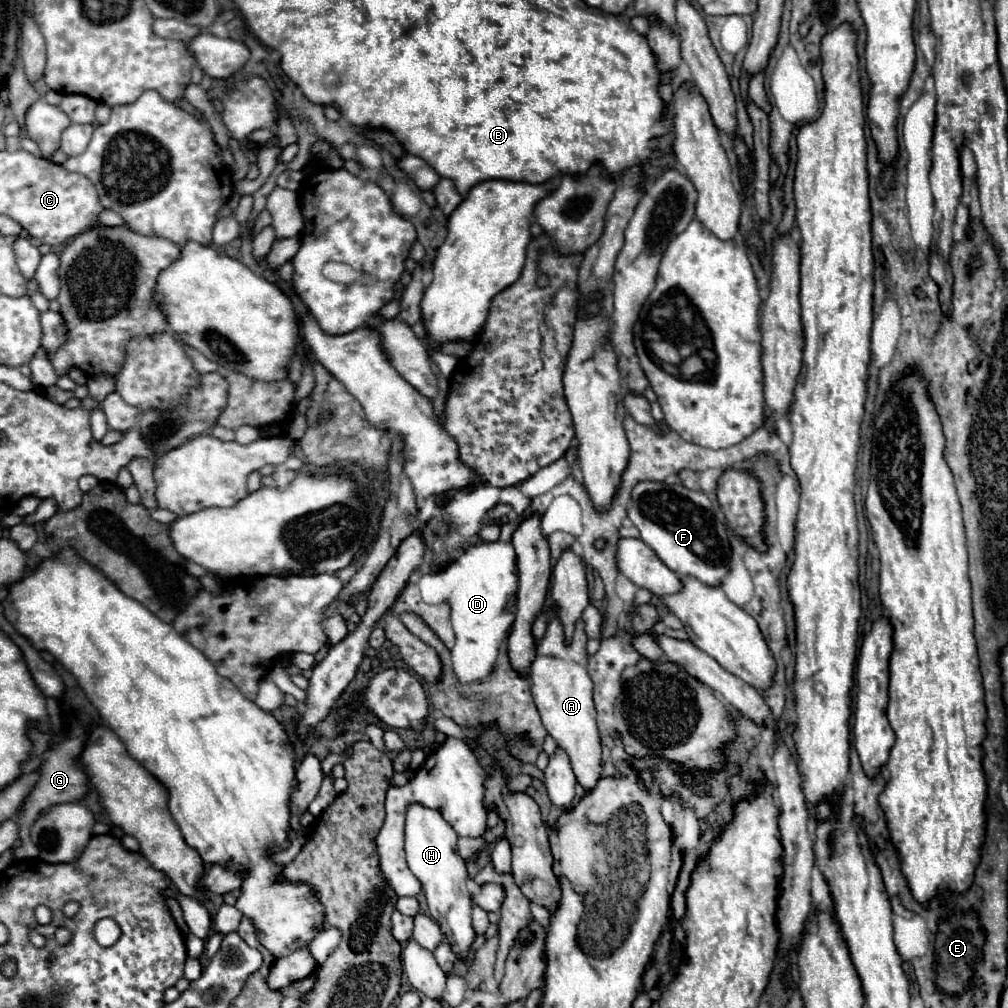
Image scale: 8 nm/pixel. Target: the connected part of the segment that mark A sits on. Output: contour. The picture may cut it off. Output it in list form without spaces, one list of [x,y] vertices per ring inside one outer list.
[[[553,609],[543,639],[535,643],[535,659],[531,661],[527,677],[547,733],[567,751],[577,781],[585,787],[585,791],[591,791],[601,777],[601,735],[595,723],[597,713],[593,707],[593,685],[587,673],[585,645],[587,635],[583,619],[575,625],[575,637],[571,637],[571,645],[567,645],[567,641],[563,641],[563,629],[559,629],[559,621],[555,621]]]

